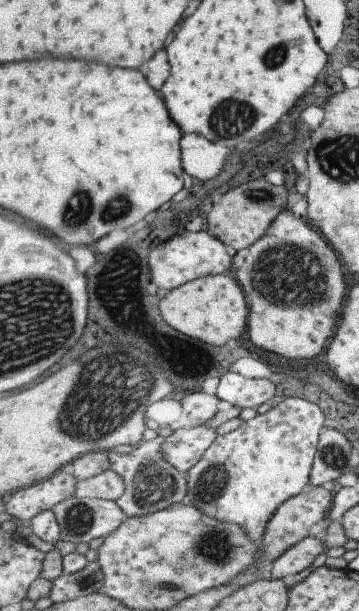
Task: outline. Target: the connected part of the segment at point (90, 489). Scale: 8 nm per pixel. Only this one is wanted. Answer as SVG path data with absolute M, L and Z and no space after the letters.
M102 471L90 479L80 480L75 496L87 499L104 499L117 501L124 495L125 482L123 477L114 471Z

